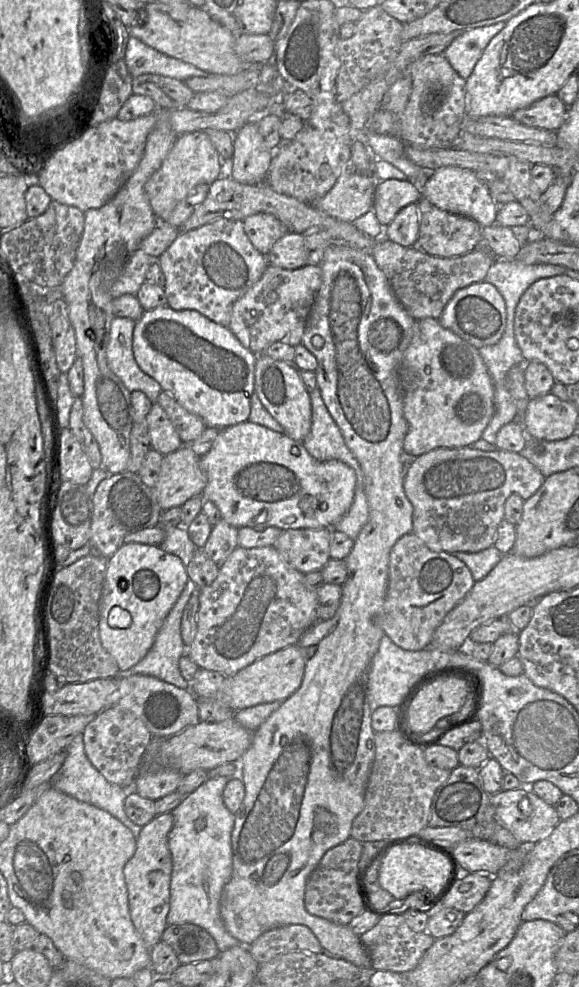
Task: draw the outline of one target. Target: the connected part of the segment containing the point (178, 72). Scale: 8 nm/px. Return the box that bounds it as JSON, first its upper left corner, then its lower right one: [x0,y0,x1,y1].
[124,36,210,81]

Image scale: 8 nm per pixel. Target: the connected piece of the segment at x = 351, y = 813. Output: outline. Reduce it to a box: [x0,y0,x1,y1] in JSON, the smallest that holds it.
[220,241,415,971]

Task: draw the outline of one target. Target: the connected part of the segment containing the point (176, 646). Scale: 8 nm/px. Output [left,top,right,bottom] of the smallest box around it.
[121,579,198,690]

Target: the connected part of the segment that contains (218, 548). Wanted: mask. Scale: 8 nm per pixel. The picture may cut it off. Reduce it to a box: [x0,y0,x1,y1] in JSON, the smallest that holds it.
[202,520,238,565]

